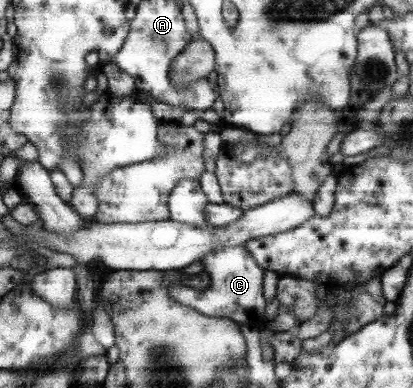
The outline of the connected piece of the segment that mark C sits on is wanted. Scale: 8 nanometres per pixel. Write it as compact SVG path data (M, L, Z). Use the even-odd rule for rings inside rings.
M244 245L221 246L221 249L211 250L200 261L203 264L203 272L210 277L210 286L201 290L198 298L192 298L192 302L186 302L190 304L189 308L206 316L231 318L240 324L266 322L264 309L267 302L263 295L265 270L256 264Z

